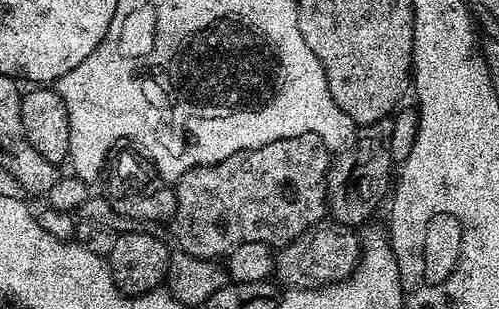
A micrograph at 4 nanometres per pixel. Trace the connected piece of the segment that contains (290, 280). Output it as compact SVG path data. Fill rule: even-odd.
M332 220L318 222L305 234L299 235L294 242L288 242L276 251L273 260L276 281L289 290L316 290L318 286L344 282L357 269L363 253L362 243L357 243L357 238L353 234L356 233L350 227Z

